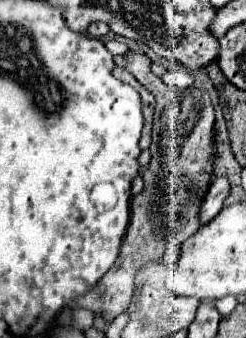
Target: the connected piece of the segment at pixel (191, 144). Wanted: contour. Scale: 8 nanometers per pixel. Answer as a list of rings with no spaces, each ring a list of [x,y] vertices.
[[[130,52],[126,56],[116,56],[116,66],[126,68],[134,78],[148,88],[156,98],[154,110],[154,130],[150,146],[150,164],[144,170],[144,190],[132,198],[130,222],[120,244],[120,254],[112,268],[98,280],[98,284],[76,300],[78,306],[86,306],[92,312],[98,312],[104,320],[116,318],[126,312],[130,298],[134,294],[134,278],[146,262],[160,260],[166,252],[166,236],[170,234],[170,214],[172,214],[172,234],[180,230],[180,240],[198,232],[200,208],[206,190],[212,184],[212,170],[216,160],[216,138],[214,138],[214,106],[210,96],[200,88],[176,90],[170,88],[162,78],[154,76],[150,58],[142,52]]]

